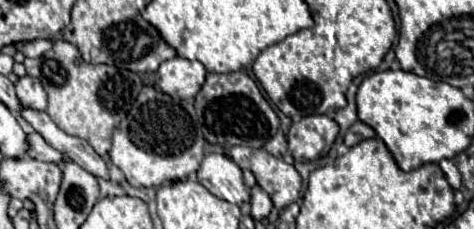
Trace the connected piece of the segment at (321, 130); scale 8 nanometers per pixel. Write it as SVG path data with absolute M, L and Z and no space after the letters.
M307 115L291 125L287 133L289 151L295 161L313 161L331 149L337 133L339 125L331 117Z

